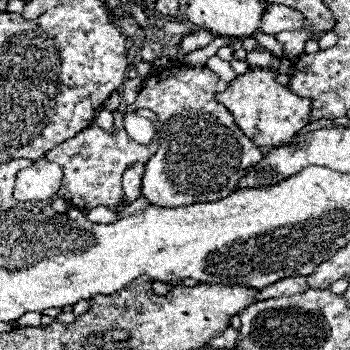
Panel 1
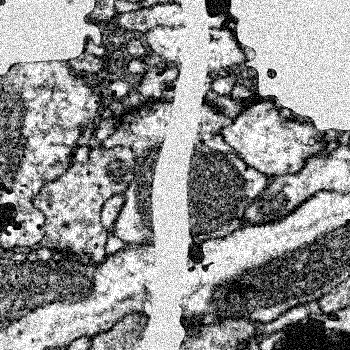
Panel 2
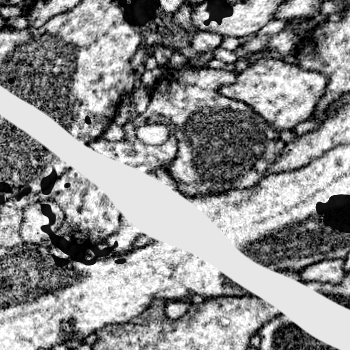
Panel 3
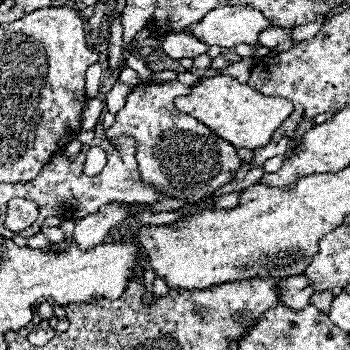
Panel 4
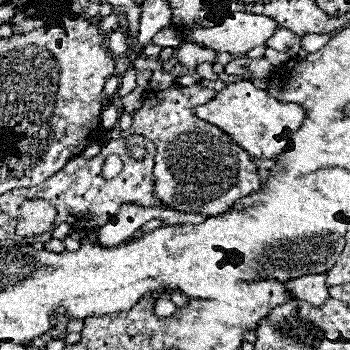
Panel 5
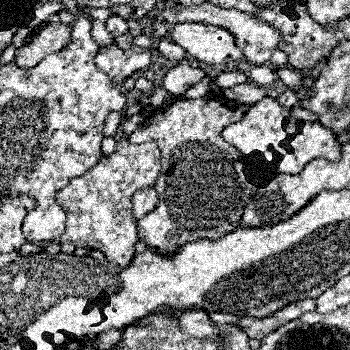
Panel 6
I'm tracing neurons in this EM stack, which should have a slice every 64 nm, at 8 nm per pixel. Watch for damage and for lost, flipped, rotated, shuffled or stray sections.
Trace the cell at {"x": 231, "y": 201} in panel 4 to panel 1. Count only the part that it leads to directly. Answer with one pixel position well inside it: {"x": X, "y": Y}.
{"x": 343, "y": 149}

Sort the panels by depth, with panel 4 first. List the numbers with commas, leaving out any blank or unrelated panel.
4, 5, 3, 1, 2, 6

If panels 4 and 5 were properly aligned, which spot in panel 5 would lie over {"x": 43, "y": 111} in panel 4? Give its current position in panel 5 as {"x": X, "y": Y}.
{"x": 59, "y": 117}

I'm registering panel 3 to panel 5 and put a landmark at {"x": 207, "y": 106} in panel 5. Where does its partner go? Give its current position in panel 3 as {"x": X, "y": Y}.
{"x": 225, "y": 85}

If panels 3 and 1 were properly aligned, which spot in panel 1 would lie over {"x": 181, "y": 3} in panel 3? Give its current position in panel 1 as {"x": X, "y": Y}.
{"x": 179, "y": 1}

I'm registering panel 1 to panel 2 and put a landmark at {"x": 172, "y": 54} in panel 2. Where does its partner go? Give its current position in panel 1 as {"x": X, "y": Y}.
{"x": 205, "y": 21}

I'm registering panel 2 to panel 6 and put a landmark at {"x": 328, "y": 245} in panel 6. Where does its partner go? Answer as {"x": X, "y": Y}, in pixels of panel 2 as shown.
{"x": 329, "y": 248}

